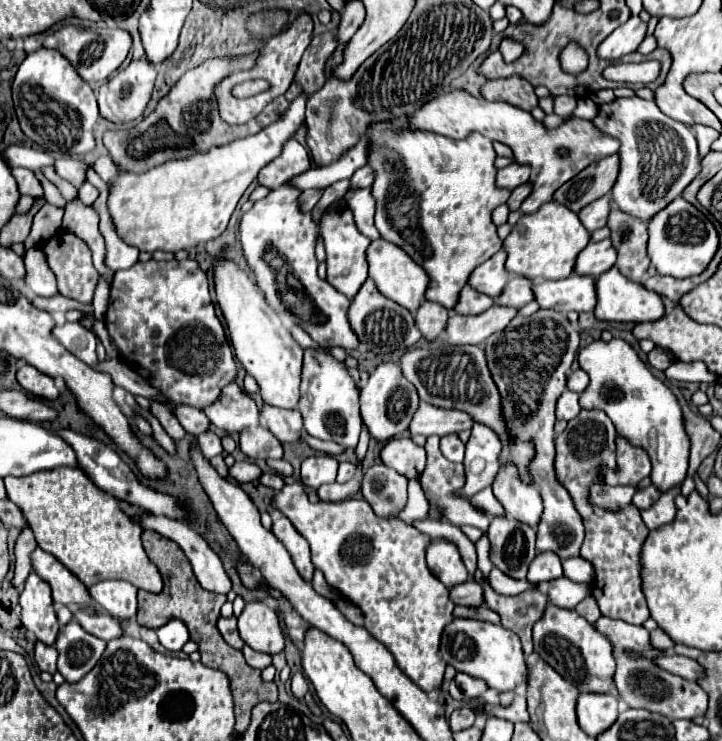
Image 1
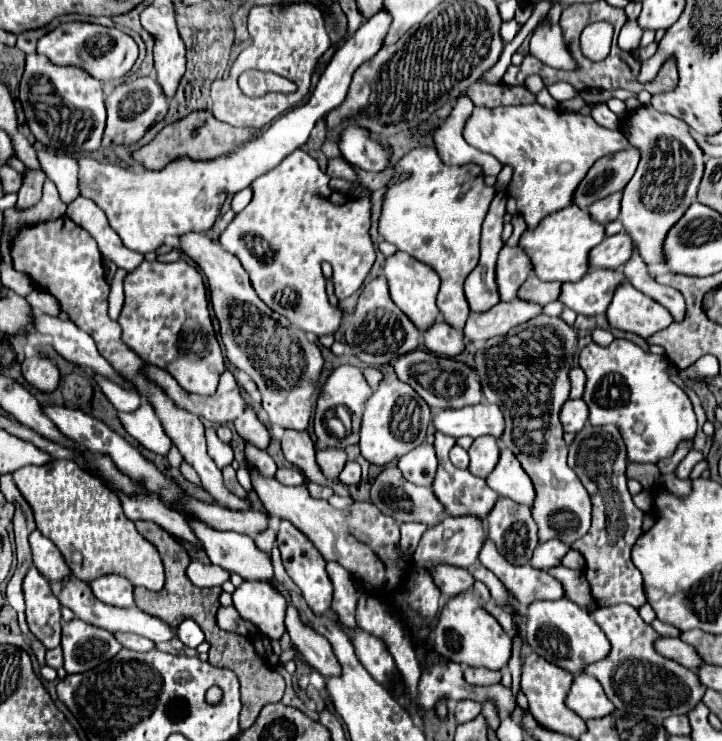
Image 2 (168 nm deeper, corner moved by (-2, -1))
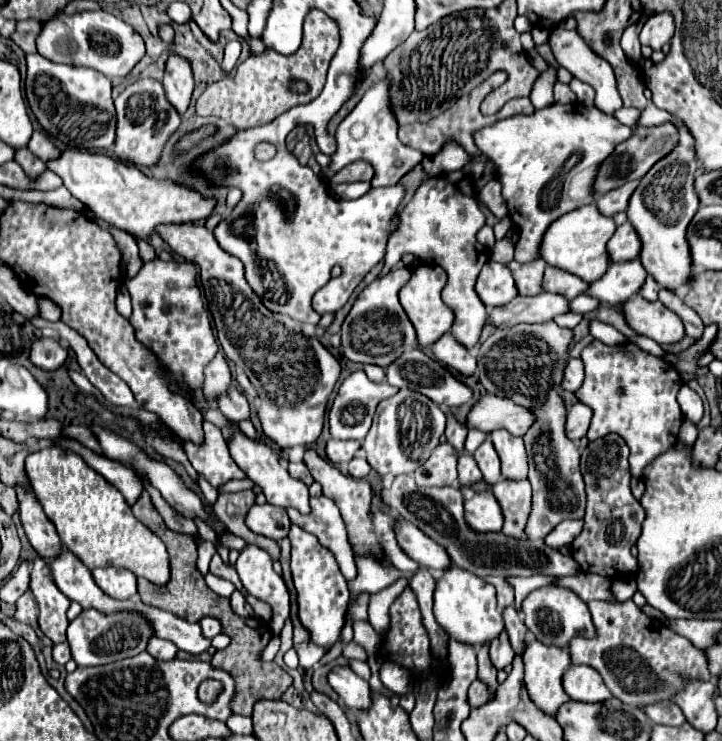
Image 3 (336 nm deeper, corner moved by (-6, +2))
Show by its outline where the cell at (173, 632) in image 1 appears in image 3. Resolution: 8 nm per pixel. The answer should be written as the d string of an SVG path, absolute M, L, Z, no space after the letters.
M205 617L205 619L201 619L199 623L203 625L203 635L205 635L205 637L215 637L215 635L219 635L219 633L223 631L221 621L215 619L215 617Z

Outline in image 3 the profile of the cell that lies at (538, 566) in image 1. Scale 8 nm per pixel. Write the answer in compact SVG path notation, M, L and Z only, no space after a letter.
M565 519L563 523L559 523L545 539L547 539L547 545L551 545L553 549L561 549L563 545L571 543L577 533L583 529L583 519Z

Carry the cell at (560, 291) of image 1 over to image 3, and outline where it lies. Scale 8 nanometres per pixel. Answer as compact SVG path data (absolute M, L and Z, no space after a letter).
M639 259L611 263L607 273L599 281L589 285L587 295L599 299L601 303L617 305L633 297L645 283L645 279L647 279L647 271Z

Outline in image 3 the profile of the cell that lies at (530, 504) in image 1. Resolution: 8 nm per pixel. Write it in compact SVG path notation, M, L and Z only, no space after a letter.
M495 429L491 433L493 447L501 459L501 473L507 479L517 479L527 477L527 453L521 437L511 435L505 429Z

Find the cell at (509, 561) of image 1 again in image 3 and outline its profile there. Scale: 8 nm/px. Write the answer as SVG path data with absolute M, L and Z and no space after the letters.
M501 479L491 489L505 515L503 533L507 533L509 537L525 537L523 525L527 521L527 513L529 513L529 505L531 505L529 481L527 479L521 479L521 481Z

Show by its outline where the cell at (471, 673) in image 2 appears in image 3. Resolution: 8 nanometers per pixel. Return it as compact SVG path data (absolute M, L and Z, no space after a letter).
M505 631L491 641L489 655L491 655L491 661L493 661L493 665L495 665L497 669L505 669L505 667L513 661L515 653L513 653L513 649L511 649L511 643L509 643L509 637L507 637Z

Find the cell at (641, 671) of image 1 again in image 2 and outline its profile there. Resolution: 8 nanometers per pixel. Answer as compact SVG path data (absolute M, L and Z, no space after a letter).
M615 604L611 608L595 608L591 618L599 624L611 642L611 656L607 660L591 664L587 674L595 676L607 698L623 712L639 712L643 716L665 720L669 716L689 714L703 698L705 688L699 684L695 672L683 668L681 664L659 656L653 650L653 640L657 632L645 624L635 608L629 604Z

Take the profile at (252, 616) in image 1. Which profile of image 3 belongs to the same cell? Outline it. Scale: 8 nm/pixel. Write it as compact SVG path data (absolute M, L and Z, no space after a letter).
M245 545L235 567L245 589L273 607L271 629L279 635L285 619L290 616L290 593L285 581L273 571L269 553L257 545Z

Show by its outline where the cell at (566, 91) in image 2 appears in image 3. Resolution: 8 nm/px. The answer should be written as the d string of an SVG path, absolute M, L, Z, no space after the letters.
M571 79L571 89L573 89L573 93L577 95L577 99L579 99L579 103L585 103L585 105L593 105L593 99L595 99L595 91L591 89L591 85L587 85L587 83L583 83L583 81L579 81L579 79Z

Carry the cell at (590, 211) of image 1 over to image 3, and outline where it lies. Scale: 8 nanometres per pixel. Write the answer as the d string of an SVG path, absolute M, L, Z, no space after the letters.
M627 181L627 185L621 185L601 197L597 197L597 207L603 215L613 217L619 211L625 211L629 205L629 197L633 195L633 191L637 189L639 181Z

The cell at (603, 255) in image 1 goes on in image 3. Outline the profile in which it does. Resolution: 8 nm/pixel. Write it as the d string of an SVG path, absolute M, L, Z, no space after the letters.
M629 221L617 227L615 235L607 243L607 251L611 255L611 261L629 261L629 259L639 257L641 241Z

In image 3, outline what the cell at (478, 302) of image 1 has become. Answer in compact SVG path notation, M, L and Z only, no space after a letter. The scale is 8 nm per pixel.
M491 259L481 269L481 275L477 281L477 293L481 301L487 305L487 309L507 305L517 295L517 287L509 267Z

